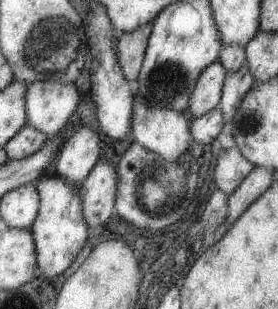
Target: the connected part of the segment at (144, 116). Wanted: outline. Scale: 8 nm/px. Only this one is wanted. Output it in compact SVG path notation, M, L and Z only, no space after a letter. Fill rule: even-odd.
M135 91L134 110L132 110L132 134L134 140L147 150L162 156L168 162L174 162L176 158L184 156L184 152L188 152L190 144L194 141L190 126L187 116L176 112L176 110L150 106L150 102L146 102Z

